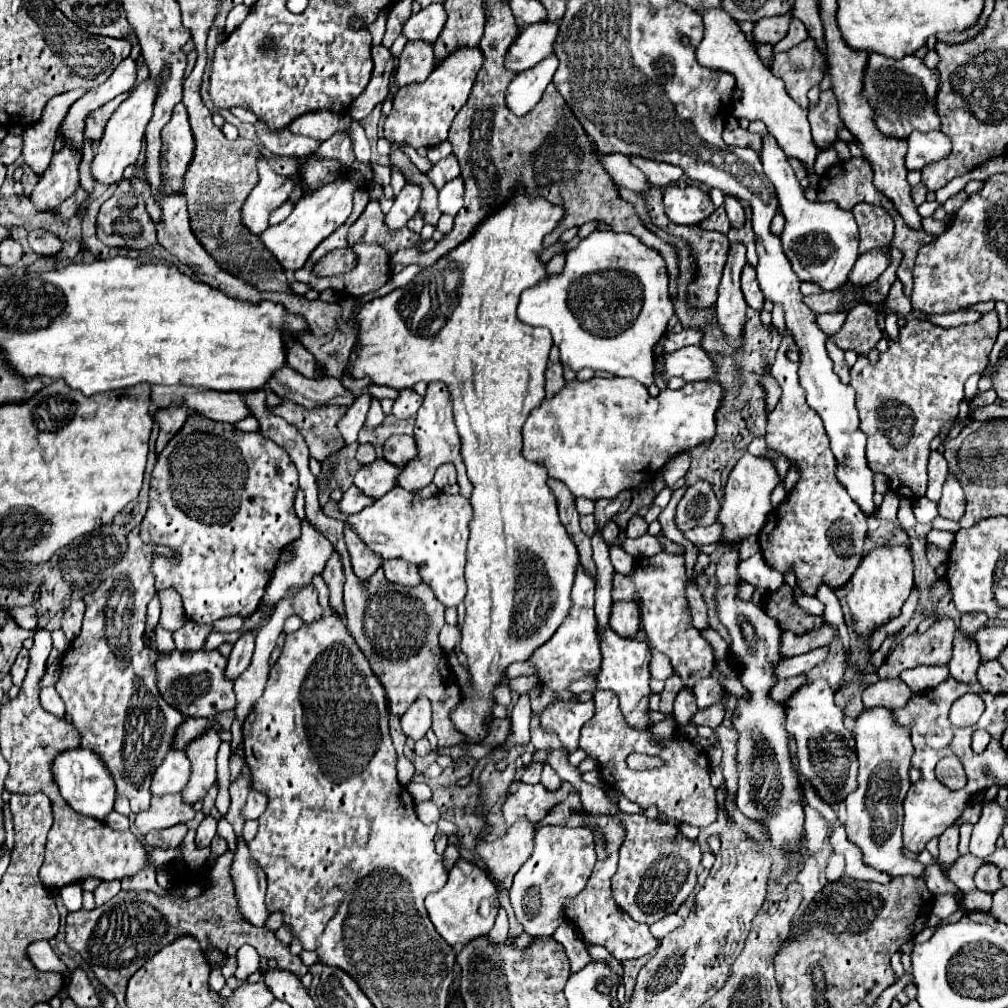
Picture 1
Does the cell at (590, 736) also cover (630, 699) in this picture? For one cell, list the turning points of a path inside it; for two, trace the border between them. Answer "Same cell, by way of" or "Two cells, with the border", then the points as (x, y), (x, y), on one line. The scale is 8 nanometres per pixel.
Two cells, with the border (599, 690), (608, 690), (610, 693), (617, 695), (623, 716), (625, 716), (631, 728), (642, 733), (649, 731)

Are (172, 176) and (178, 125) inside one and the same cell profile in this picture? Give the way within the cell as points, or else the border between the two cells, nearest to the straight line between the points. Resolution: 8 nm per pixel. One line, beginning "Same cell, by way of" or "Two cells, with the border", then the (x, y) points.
Same cell, by way of (173, 159)

